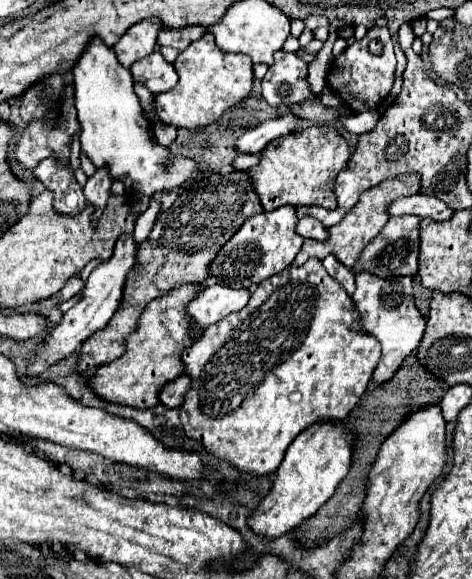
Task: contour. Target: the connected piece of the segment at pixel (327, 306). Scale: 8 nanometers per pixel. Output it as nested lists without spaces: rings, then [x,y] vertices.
[[[311,257],[307,259],[301,267],[289,267],[283,273],[277,273],[265,281],[261,281],[261,285],[257,285],[257,289],[253,291],[249,303],[245,305],[245,309],[231,313],[229,317],[225,317],[223,321],[209,325],[203,333],[203,337],[189,349],[185,349],[185,373],[193,377],[193,385],[189,389],[189,393],[185,395],[185,403],[181,409],[181,427],[185,429],[185,433],[197,441],[201,441],[205,445],[207,451],[211,451],[213,455],[219,455],[221,459],[227,459],[231,465],[237,465],[241,471],[247,473],[257,473],[257,475],[265,475],[265,473],[273,473],[283,457],[287,447],[293,443],[293,439],[309,425],[317,423],[319,419],[331,419],[331,421],[341,421],[345,419],[351,409],[359,403],[361,395],[367,389],[369,379],[373,377],[373,371],[381,359],[381,345],[377,341],[377,337],[365,333],[365,331],[351,331],[351,325],[357,323],[359,313],[357,309],[353,309],[353,299],[345,293],[345,289],[325,271],[321,259]]]

